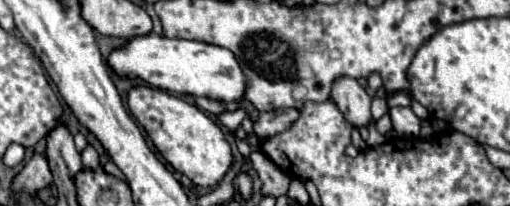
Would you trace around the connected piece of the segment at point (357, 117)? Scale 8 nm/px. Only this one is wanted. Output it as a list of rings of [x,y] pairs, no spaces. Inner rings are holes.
[[[338,77],[332,85],[330,97],[354,127],[362,127],[372,121],[370,97],[356,79]]]

